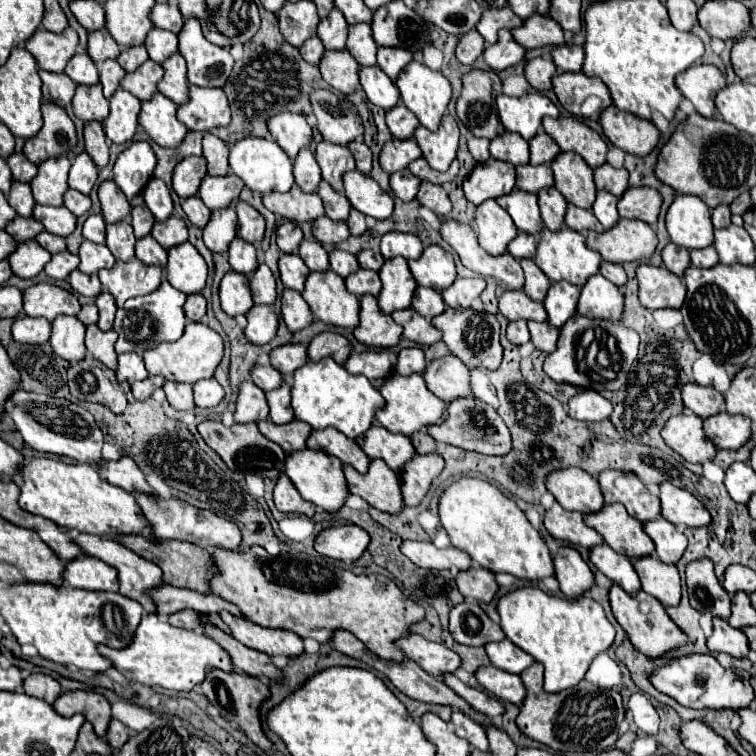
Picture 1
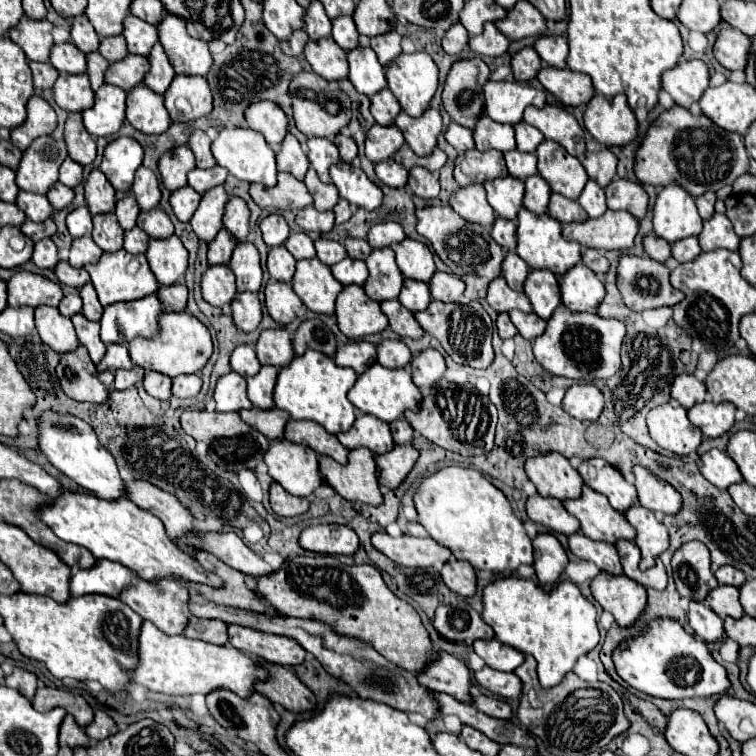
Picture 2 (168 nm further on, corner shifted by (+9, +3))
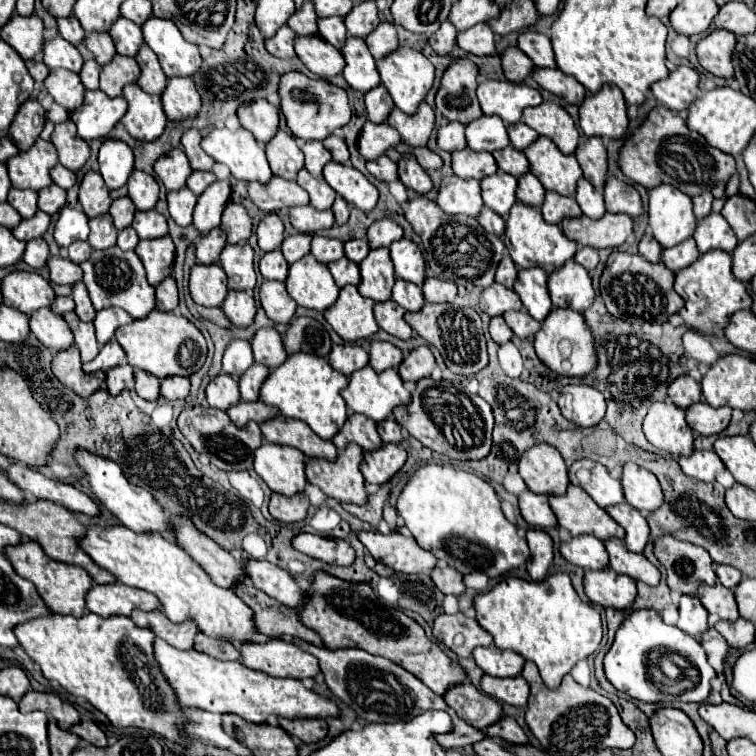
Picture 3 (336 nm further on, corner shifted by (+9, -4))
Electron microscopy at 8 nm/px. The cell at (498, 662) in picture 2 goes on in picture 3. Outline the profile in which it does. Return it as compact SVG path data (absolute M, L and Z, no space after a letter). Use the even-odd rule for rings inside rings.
M495 646L487 648L475 648L473 658L479 668L483 668L485 674L497 676L497 678L509 678L519 676L525 664L525 658L511 650L499 650Z

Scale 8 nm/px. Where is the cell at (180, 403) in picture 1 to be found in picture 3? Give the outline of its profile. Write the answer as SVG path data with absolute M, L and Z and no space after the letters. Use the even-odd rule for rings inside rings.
M135 372L135 392L145 400L159 400L161 396L161 380L149 372Z

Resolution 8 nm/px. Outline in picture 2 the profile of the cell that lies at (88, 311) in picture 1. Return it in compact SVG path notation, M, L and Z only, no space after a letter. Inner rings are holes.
M65 295L59 303L59 313L65 317L73 317L77 313L81 313L81 297L79 295Z

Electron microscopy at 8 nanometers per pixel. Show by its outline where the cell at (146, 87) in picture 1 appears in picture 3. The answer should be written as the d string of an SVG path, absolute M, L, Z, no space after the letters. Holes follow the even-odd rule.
M117 54L107 66L103 66L99 88L111 98L121 96L125 84L135 82L139 78L139 74L141 74L141 70L139 70L139 64L135 58Z

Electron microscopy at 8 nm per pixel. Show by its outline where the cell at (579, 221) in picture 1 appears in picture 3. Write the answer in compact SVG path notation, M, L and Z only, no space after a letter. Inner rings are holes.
M547 192L541 212L549 224L561 224L565 218L579 218L583 214L573 196L561 196L557 192Z

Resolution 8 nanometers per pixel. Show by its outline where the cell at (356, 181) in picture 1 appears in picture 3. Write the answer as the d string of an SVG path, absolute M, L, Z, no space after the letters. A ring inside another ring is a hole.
M329 162L325 166L323 176L325 176L325 182L329 182L329 186L347 200L347 204L363 212L371 212L377 206L377 200L379 200L377 188L357 168L349 164Z

